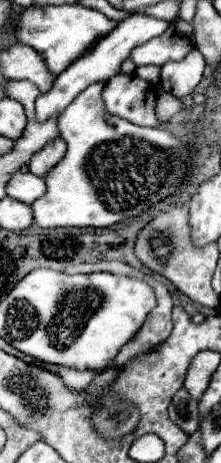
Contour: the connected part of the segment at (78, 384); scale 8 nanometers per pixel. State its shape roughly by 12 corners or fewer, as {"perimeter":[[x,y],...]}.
{"perimeter":[[52,366],[50,372],[62,376],[62,382],[74,392],[84,390],[96,376],[90,370]]}

